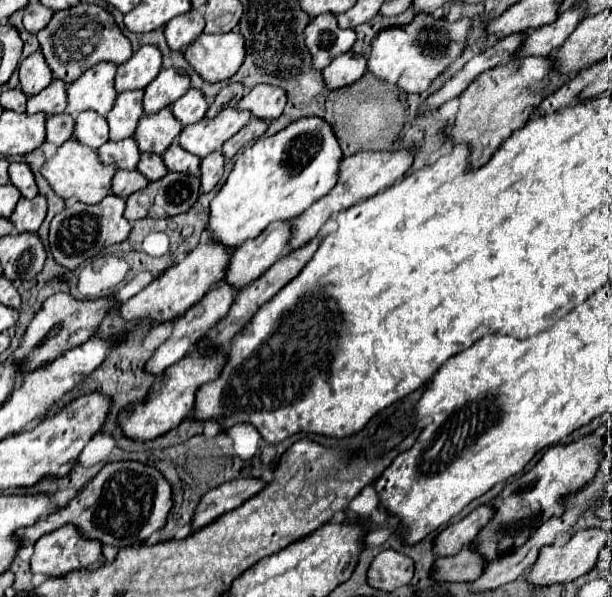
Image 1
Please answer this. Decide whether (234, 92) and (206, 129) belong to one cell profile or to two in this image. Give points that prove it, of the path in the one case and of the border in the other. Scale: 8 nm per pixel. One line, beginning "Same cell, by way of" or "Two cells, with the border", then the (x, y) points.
Two cells, with the border (206, 116), (214, 118), (223, 108), (226, 108), (227, 106), (238, 106)

